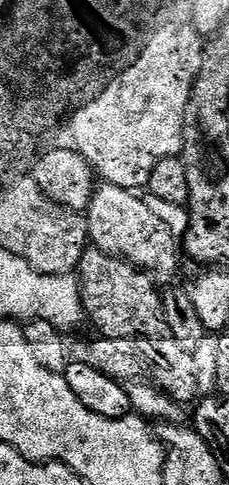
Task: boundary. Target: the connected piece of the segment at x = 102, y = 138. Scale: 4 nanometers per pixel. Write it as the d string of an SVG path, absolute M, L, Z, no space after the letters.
M193 26L169 27L173 28L157 28L144 41L149 45L149 52L145 53L141 63L116 73L108 81L109 92L87 109L78 107L69 120L69 132L73 135L72 147L104 183L130 190L144 189L148 185L152 171L161 160L180 157L185 111L193 82L197 79L197 69L201 67L203 40Z

